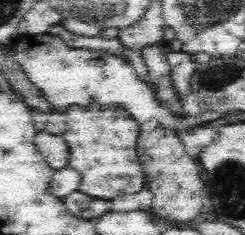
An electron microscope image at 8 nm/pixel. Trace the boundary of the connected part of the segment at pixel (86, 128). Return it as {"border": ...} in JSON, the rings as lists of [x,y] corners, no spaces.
{"border":[[[75,104],[64,113],[66,124],[69,126],[66,130],[69,132],[64,132],[63,137],[71,146],[69,168],[73,168],[81,174],[79,192],[105,200],[139,192],[145,186],[145,172],[143,172],[143,166],[137,162],[137,152],[135,152],[139,124],[133,118],[127,118],[123,110],[111,110],[111,108],[105,108],[105,112],[99,112],[99,110],[100,108],[97,106],[95,110],[89,112],[89,110],[83,110]]]}

